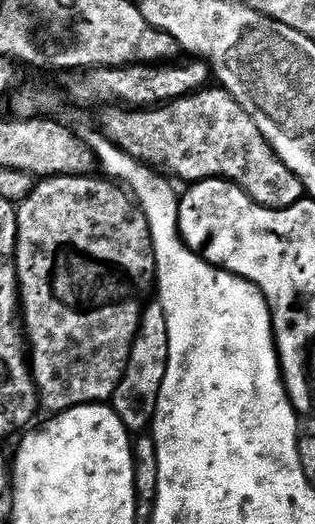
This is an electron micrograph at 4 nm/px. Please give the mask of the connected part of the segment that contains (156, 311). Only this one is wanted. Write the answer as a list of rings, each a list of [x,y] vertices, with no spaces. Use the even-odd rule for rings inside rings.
[[[150,305],[143,310],[142,324],[132,344],[132,353],[124,369],[124,377],[114,391],[112,406],[126,430],[137,433],[151,426],[154,406],[160,397],[160,385],[164,385],[164,373],[168,369],[168,321],[161,306]]]

